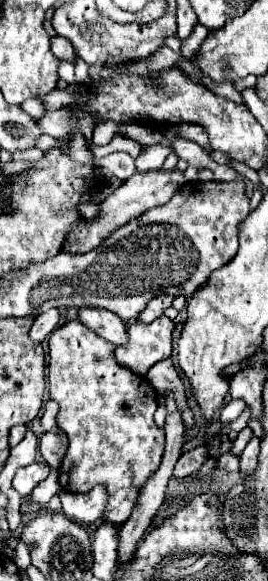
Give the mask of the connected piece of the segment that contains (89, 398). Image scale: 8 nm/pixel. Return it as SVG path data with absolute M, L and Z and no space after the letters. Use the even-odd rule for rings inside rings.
M78 320L56 328L48 346L50 398L60 404L56 422L70 438L68 452L58 468L60 486L70 492L88 492L96 484L106 484L108 506L104 518L122 524L136 506L138 490L154 474L164 454L164 430L154 422L158 394L144 376L118 366L114 344ZM130 466L138 466L138 484Z

